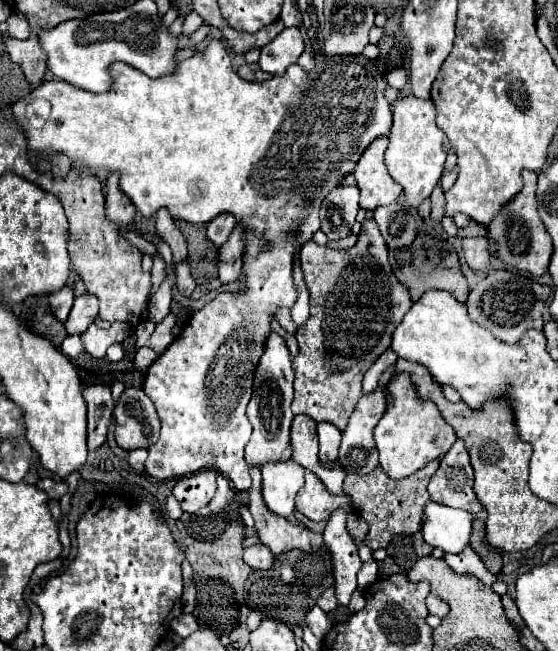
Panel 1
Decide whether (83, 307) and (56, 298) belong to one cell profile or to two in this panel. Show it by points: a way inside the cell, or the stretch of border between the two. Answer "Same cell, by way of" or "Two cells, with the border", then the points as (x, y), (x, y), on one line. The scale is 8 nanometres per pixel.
Two cells, with the border (65, 324), (65, 321), (67, 321), (67, 319), (69, 318), (69, 313), (73, 308), (75, 296)

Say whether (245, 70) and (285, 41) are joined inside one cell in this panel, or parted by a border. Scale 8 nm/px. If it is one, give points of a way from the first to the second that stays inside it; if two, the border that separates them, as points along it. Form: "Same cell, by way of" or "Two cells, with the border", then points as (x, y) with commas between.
Two cells, with the border (258, 63), (259, 67), (261, 67), (261, 69), (265, 73), (271, 74), (272, 76)

